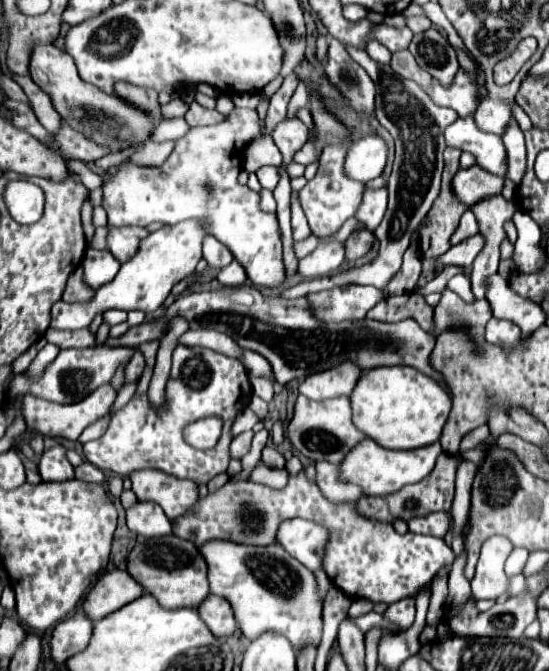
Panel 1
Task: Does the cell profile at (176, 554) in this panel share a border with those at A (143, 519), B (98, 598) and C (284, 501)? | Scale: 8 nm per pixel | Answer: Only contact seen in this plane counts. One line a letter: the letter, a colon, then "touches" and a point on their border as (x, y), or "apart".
A: touches (158, 536)
B: touches (136, 579)
C: touches (185, 539)

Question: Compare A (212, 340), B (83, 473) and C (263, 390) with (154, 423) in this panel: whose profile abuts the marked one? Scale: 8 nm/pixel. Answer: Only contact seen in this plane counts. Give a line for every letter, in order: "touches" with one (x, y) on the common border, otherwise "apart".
A: touches (211, 349)
B: touches (97, 467)
C: touches (250, 385)

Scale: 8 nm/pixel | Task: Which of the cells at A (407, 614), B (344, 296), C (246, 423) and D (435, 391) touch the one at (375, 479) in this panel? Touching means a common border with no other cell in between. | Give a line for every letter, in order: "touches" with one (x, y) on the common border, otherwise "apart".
A: apart
B: apart
C: apart
D: touches (399, 449)

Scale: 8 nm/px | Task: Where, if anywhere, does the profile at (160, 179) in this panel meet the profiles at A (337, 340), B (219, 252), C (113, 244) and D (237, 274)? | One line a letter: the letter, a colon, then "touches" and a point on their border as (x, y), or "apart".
A: touches (253, 285)
B: touches (223, 244)
C: touches (126, 225)
D: touches (243, 268)

